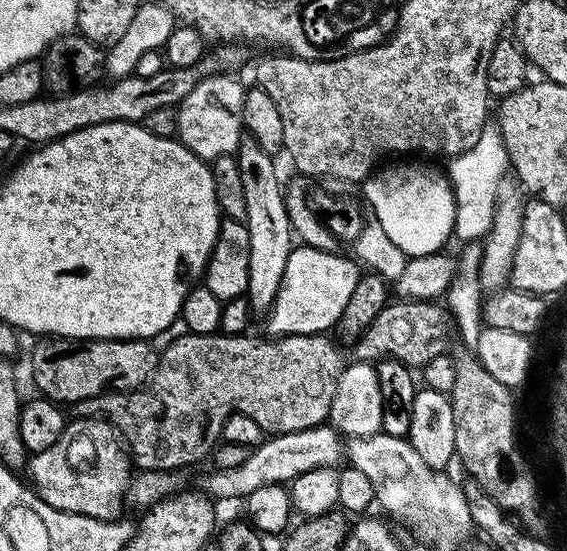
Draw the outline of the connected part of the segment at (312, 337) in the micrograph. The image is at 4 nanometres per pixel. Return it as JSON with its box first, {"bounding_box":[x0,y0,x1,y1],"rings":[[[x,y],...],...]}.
{"bounding_box":[75,331,347,471],"rings":[[[218,331],[215,333],[184,333],[175,343],[171,343],[167,348],[160,350],[157,358],[157,370],[153,373],[150,387],[142,387],[136,391],[110,391],[101,394],[99,397],[92,397],[86,401],[79,401],[75,406],[77,417],[100,417],[109,422],[117,430],[124,446],[129,450],[130,458],[138,470],[168,470],[182,471],[188,465],[193,465],[196,461],[201,461],[210,456],[213,450],[217,448],[221,441],[221,428],[225,425],[226,419],[233,413],[242,413],[255,423],[267,435],[280,433],[299,432],[307,428],[315,428],[326,424],[330,420],[332,411],[332,400],[337,394],[337,385],[340,383],[341,374],[346,371],[347,360],[341,352],[342,346],[338,344],[332,336],[325,333],[308,333],[307,335],[287,335],[286,337],[274,336],[273,341],[252,341],[249,335],[238,335],[235,337],[226,337],[224,333]]]}

